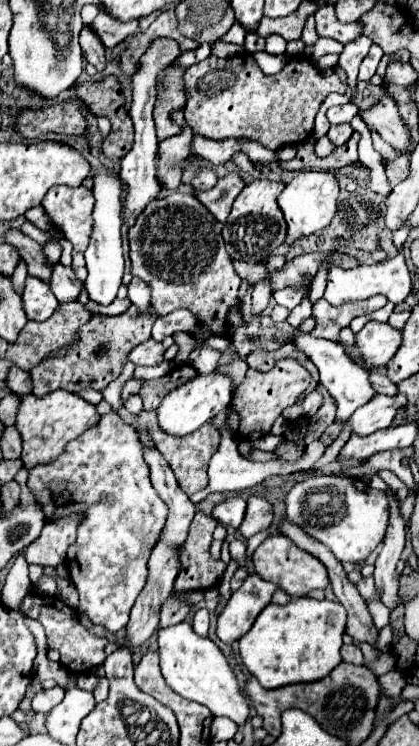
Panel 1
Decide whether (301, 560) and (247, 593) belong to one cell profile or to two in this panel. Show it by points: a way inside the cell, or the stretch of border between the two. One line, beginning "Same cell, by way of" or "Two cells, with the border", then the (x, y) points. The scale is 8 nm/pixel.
Two cells, with the border (254, 574), (257, 574), (259, 577), (262, 577), (265, 581), (275, 583), (275, 585), (278, 588)

